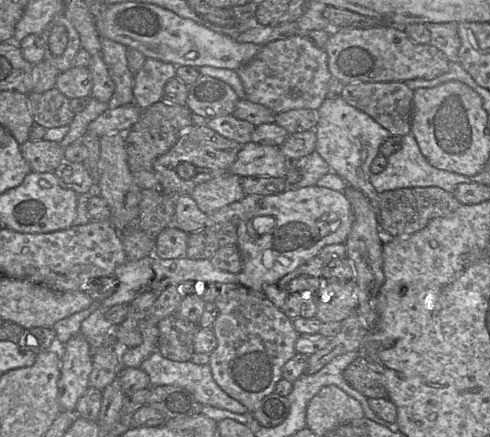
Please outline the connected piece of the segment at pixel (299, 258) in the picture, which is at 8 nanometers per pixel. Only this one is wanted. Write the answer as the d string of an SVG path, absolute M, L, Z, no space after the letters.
M307 186L300 189L286 189L284 192L261 197L255 210L237 225L237 247L242 256L242 270L238 283L262 291L266 285L277 284L286 274L296 270L307 260L318 256L327 245L344 243L348 238L354 214L344 192L320 186Z

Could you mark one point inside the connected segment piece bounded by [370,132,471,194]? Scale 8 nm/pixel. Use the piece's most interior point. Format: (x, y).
(407, 167)

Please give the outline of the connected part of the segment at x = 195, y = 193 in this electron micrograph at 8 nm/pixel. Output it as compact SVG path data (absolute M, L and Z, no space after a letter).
M227 171L215 178L196 186L189 195L197 204L199 209L210 216L221 208L242 200L246 194L241 187L241 177Z

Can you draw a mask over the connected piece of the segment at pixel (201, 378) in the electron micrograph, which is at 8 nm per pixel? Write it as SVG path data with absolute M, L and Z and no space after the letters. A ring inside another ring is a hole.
M154 351L141 363L140 369L148 374L152 387L163 385L179 386L188 390L195 400L203 406L213 406L238 414L247 414L247 409L244 405L230 397L218 386L213 379L209 364L198 365L191 361L176 362L166 359L159 352Z

